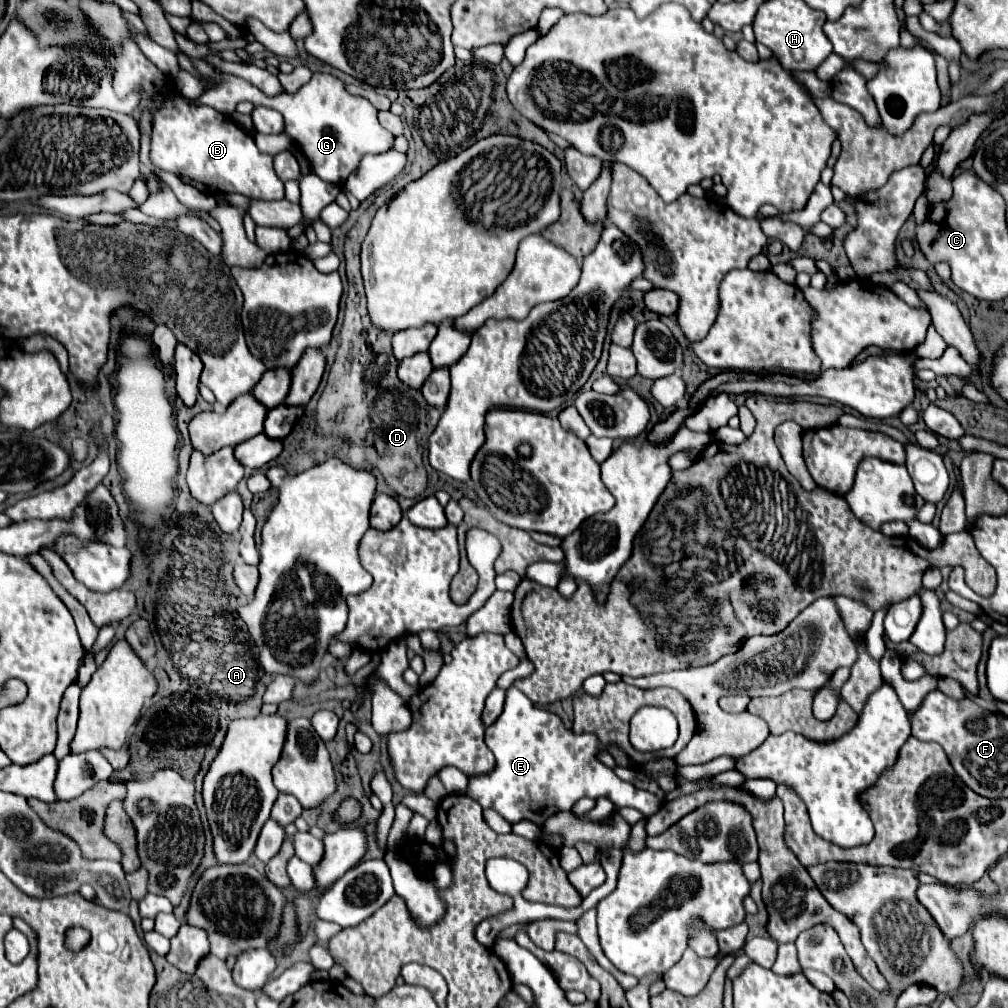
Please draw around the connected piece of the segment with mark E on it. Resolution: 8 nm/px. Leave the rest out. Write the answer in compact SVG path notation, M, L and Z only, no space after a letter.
M516 687L506 689L504 711L496 723L486 729L484 741L494 753L494 771L468 777L466 793L484 809L498 811L510 823L530 819L542 825L552 813L570 811L582 797L608 797L616 807L634 807L644 817L654 815L660 807L660 799L654 793L618 779L612 769L596 759L596 751L602 747L596 735L574 735L562 725L558 715L530 703Z

